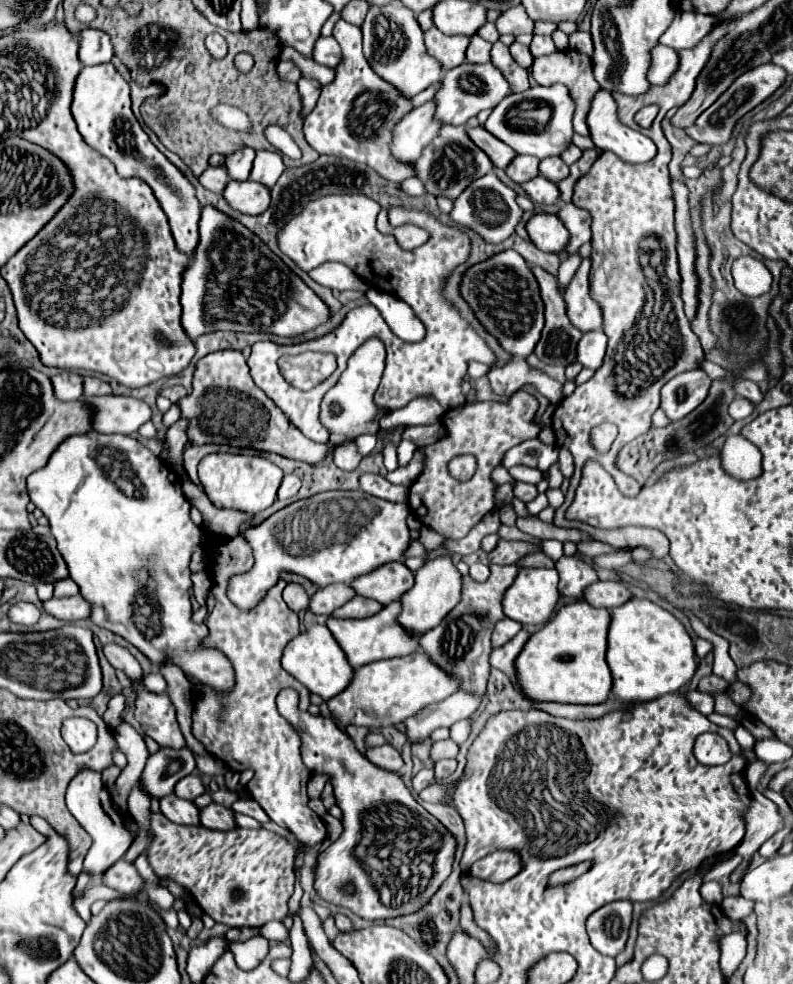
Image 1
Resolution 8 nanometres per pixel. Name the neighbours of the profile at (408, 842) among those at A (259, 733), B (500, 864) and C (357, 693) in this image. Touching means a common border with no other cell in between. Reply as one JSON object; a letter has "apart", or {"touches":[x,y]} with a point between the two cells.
{"A":{"touches":[291,723]},"B":"apart","C":{"touches":[335,720]}}

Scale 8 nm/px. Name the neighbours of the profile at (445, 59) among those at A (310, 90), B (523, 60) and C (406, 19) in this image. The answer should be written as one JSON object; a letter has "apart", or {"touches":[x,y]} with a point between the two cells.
{"A":"apart","B":"apart","C":{"touches":[430,54]}}

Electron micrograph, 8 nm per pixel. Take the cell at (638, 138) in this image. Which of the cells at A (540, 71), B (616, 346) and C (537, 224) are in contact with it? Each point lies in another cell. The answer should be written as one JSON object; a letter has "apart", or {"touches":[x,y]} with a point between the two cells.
{"A":{"touches":[588,112]},"B":{"touches":[636,131]},"C":"apart"}

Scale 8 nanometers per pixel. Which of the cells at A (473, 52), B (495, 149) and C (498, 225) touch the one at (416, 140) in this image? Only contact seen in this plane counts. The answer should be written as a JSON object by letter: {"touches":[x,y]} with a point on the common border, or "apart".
{"A":"apart","B":"apart","C":"apart"}

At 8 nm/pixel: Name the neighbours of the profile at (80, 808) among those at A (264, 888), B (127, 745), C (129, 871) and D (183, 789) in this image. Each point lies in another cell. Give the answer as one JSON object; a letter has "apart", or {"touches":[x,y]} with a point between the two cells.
{"A":{"touches":[128,847]},"B":{"touches":[115,805]},"C":{"touches":[109,867]},"D":"apart"}

